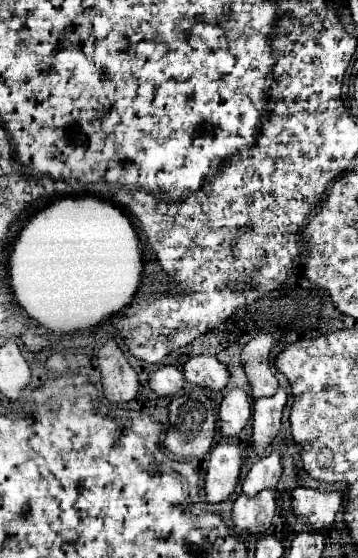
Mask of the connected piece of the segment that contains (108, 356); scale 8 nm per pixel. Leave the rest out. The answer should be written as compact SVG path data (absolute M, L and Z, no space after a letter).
M114 339L104 343L98 353L98 367L102 373L104 395L112 403L124 403L136 397L138 393L138 377L124 357L122 349Z

